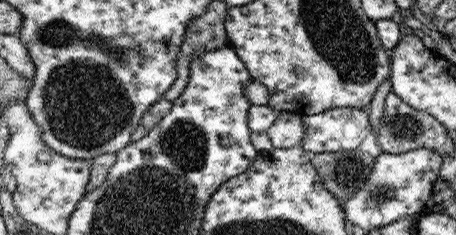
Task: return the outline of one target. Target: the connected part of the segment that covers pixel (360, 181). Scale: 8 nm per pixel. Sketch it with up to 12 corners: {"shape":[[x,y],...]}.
{"shape":[[359,149],[312,155],[339,203],[364,186],[372,155]]}

